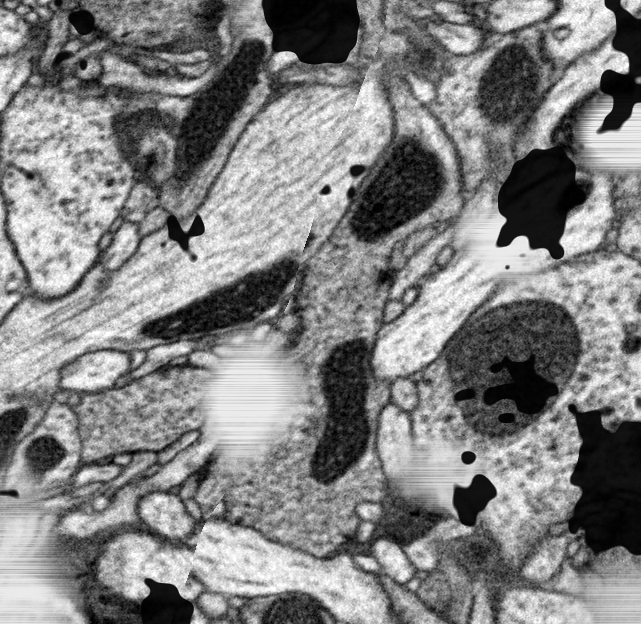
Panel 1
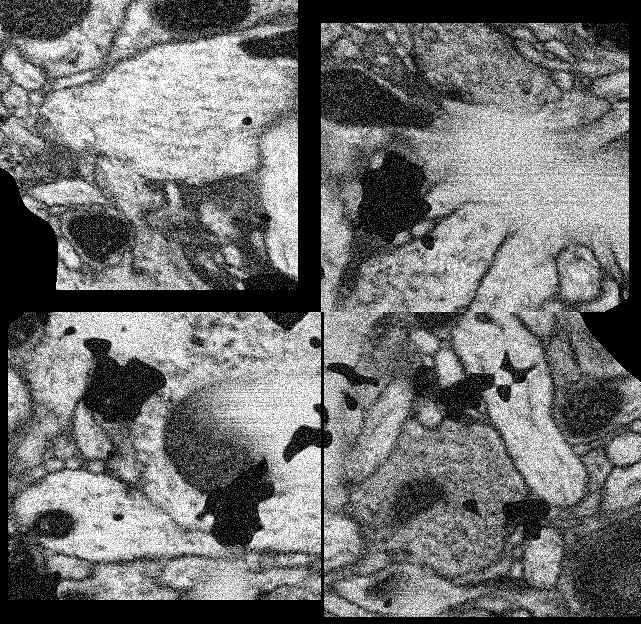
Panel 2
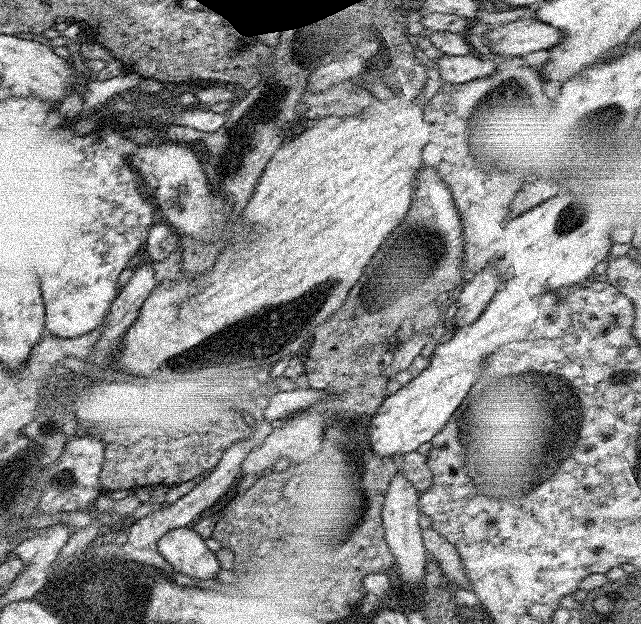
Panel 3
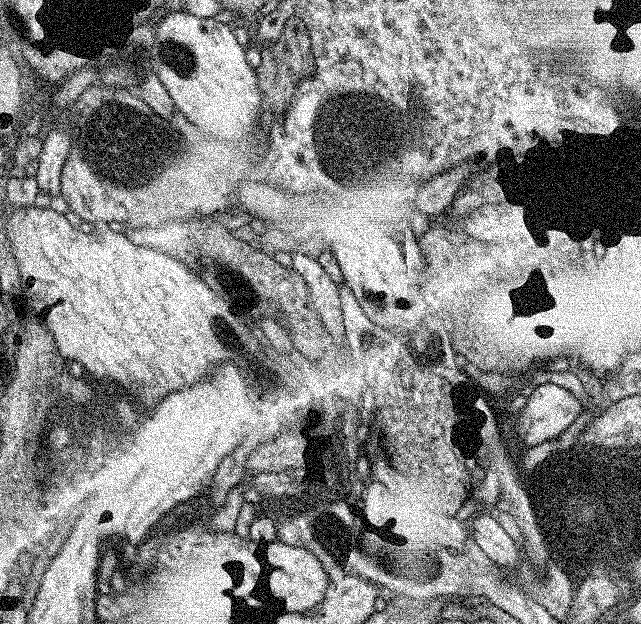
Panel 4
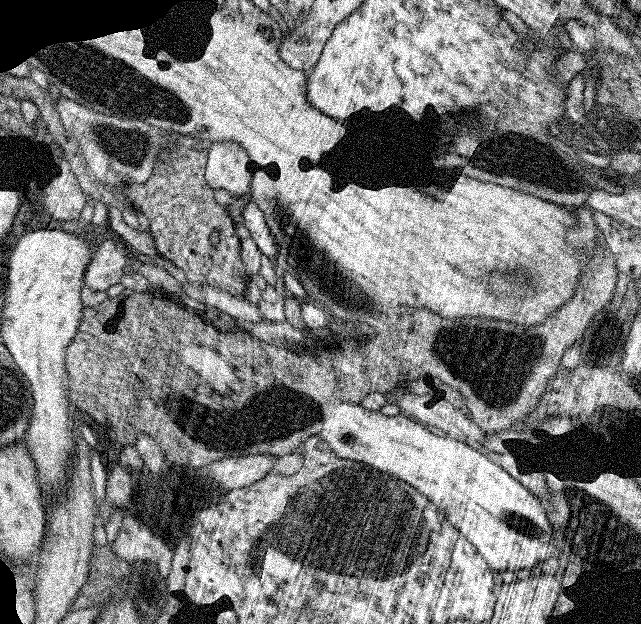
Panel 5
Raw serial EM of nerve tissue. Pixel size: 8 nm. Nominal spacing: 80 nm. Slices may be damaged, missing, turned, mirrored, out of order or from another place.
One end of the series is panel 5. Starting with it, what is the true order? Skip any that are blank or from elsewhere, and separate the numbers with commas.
5, 1, 3, 2, 4

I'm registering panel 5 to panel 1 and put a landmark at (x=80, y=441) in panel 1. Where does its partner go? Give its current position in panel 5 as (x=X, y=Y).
(x=154, y=176)

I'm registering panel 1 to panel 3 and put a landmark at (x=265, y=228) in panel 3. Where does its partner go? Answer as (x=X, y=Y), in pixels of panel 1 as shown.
(x=241, y=191)

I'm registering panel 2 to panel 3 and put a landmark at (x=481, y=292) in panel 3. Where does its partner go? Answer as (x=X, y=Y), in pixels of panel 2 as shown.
(x=168, y=575)

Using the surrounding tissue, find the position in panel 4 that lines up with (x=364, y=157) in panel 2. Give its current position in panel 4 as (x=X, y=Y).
(x=271, y=434)

